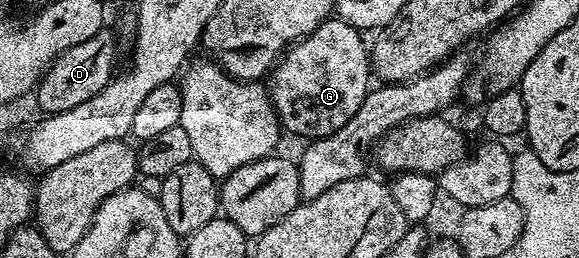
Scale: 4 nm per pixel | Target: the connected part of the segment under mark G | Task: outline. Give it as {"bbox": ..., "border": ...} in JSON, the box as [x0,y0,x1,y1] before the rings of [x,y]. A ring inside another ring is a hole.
{"bbox":[268,16,372,140],"border":[[[331,16],[306,38],[289,47],[268,75],[268,89],[283,131],[291,130],[305,140],[332,136],[364,104],[372,89],[372,67],[363,31]]]}

